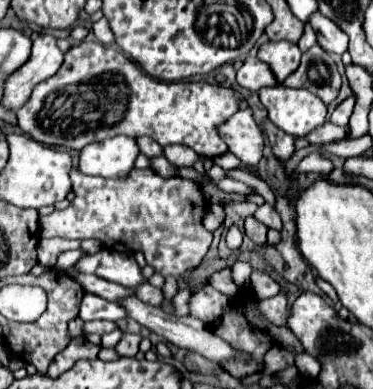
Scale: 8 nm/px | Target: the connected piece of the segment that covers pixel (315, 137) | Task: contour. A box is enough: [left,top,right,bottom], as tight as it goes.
[305,121,349,145]

